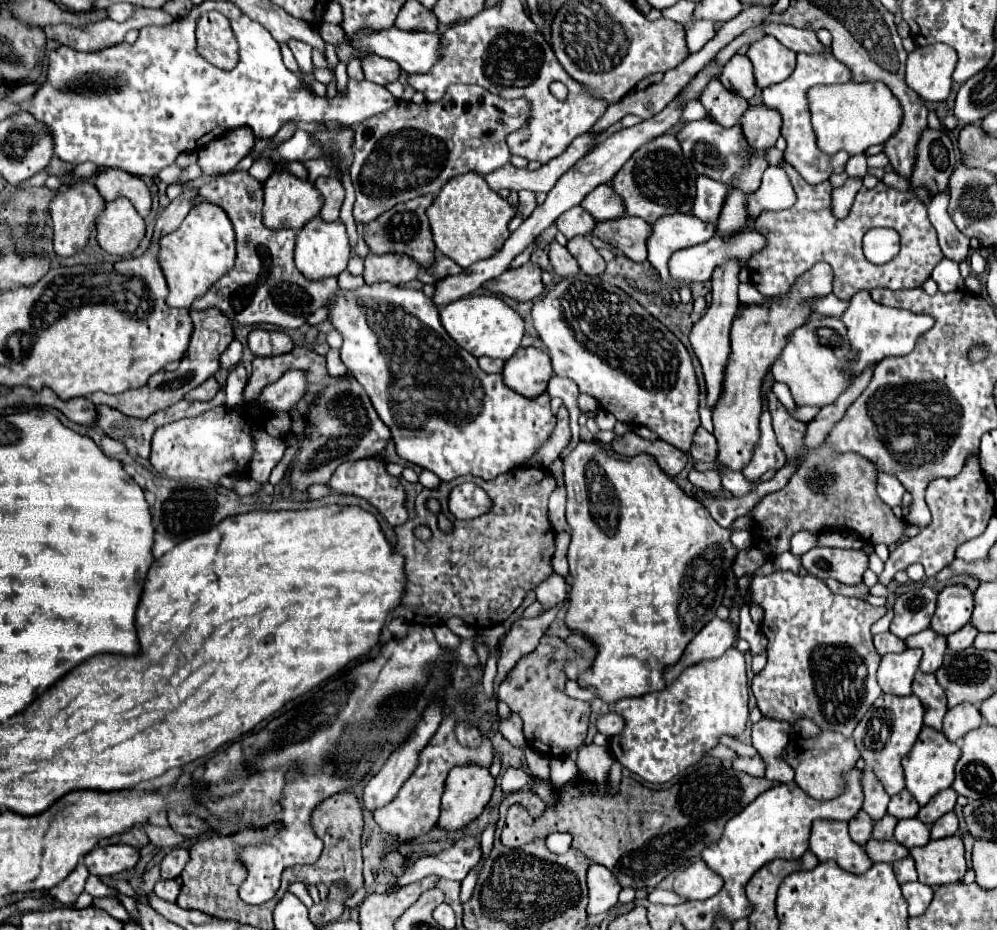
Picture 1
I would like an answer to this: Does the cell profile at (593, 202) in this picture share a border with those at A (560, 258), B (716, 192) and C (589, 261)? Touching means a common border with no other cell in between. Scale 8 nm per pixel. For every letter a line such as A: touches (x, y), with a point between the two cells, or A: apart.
A: apart
B: apart
C: apart

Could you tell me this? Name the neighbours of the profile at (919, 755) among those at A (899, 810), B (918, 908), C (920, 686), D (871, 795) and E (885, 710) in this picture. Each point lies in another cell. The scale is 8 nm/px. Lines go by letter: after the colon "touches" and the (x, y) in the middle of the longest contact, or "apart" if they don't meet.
A: touches (913, 796)
B: apart
C: touches (932, 728)
D: apart
E: touches (905, 757)

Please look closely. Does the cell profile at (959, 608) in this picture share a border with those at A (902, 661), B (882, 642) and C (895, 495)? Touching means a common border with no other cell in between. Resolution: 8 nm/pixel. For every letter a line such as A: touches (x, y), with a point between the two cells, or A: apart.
A: apart
B: apart
C: apart

